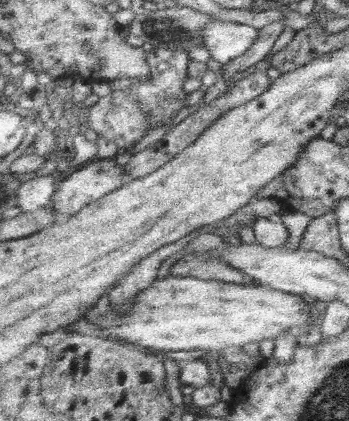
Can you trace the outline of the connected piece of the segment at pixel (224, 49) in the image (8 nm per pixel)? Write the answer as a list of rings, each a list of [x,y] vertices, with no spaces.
[[[217,20],[204,27],[202,38],[212,59],[225,65],[245,54],[259,34],[260,29],[252,25]]]

